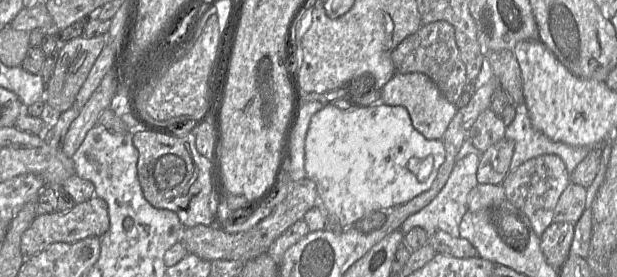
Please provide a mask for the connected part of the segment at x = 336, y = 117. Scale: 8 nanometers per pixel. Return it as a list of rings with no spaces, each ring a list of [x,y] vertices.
[[[338,100],[337,102],[333,102],[333,105],[326,104],[323,109],[312,116],[305,138],[305,171],[307,177],[315,182],[319,198],[323,201],[326,209],[337,217],[343,227],[355,227],[359,220],[372,212],[402,205],[428,191],[436,179],[439,168],[444,161],[445,148],[442,140],[430,140],[419,133],[413,127],[406,108],[402,106],[389,106],[384,103],[360,106],[356,105],[355,102],[346,103],[346,101]]]

